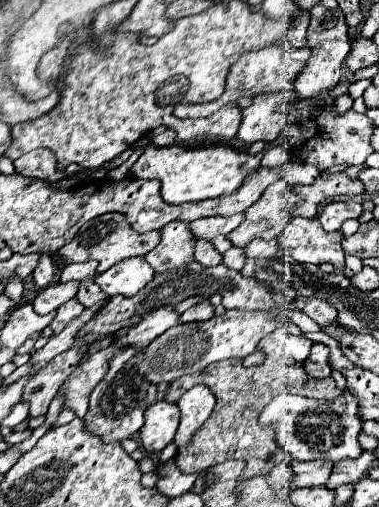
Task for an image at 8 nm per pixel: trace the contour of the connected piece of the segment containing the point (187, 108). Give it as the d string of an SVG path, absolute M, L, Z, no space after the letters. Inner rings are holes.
M226 90L220 98L216 98L214 102L206 102L206 104L180 104L176 108L176 116L186 116L186 118L204 118L216 110L220 110L224 104L228 104L232 100L226 100Z

